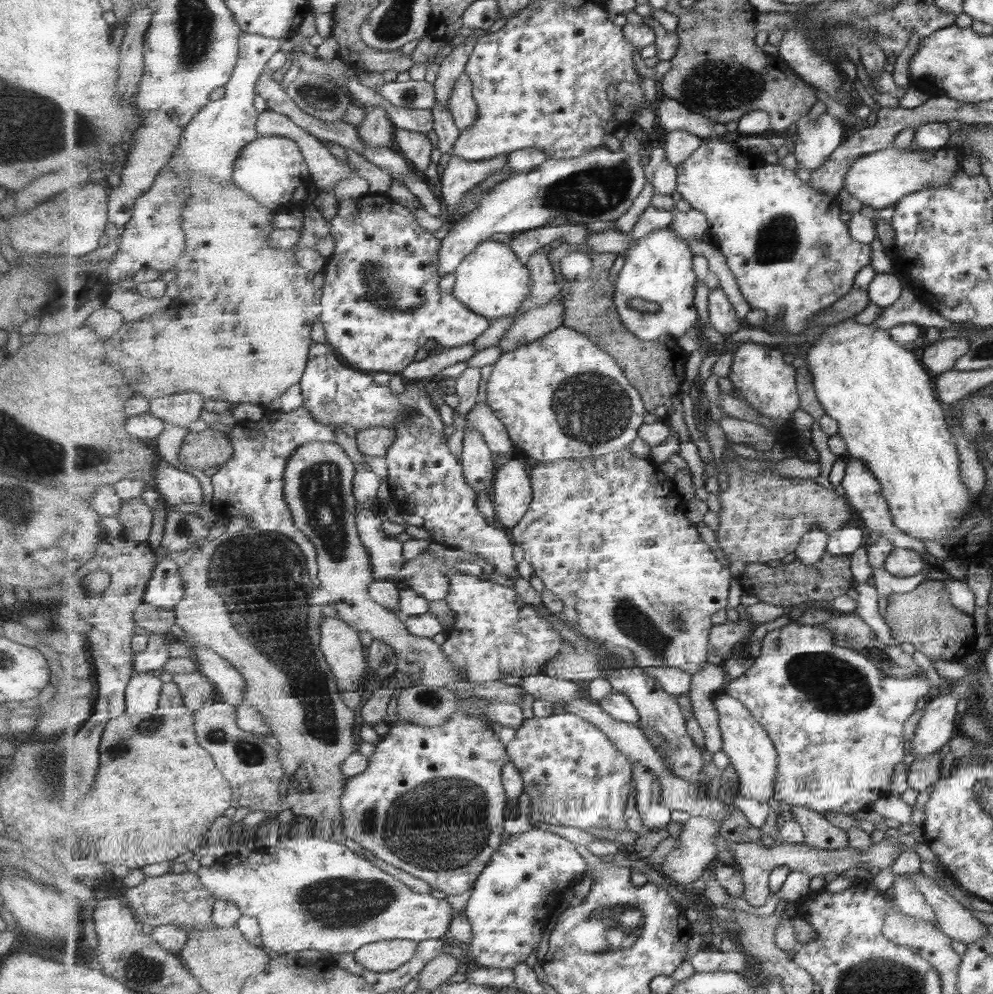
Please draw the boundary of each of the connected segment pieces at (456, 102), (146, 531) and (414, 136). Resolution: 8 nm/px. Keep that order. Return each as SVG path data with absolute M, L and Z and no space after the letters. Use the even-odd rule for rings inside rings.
M467 72L457 79L449 108L461 132L466 131L476 121L479 109L474 98L473 82Z
M140 497L125 501L117 519L127 538L137 542L145 542L153 530L153 510Z
M396 129L394 136L402 154L411 162L415 172L422 175L431 164L431 154L437 150L433 149L435 146L427 133Z

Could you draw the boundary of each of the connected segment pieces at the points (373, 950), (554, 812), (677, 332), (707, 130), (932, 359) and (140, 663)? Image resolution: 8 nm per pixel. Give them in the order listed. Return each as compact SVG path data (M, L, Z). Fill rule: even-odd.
M383 940L362 947L356 959L371 972L391 972L411 962L419 944L413 940Z
M572 713L532 717L523 721L506 748L510 760L517 765L524 778L524 792L531 798L532 824L545 822L573 826L583 831L589 828L606 828L613 832L630 830L625 813L634 784L634 765L597 725Z
M670 227L655 230L640 238L625 254L625 264L619 273L616 282L616 294L614 300L624 325L634 333L637 338L647 342L659 340L664 336L673 336L679 342L679 338L687 332L699 326L700 314L696 305L696 290L698 287L697 274L693 270L693 252L683 239L681 239ZM641 298L646 301L645 311L637 311L629 300Z
M658 97L654 115L658 117L659 125L668 132L683 129L703 139L708 139L714 134L715 121L668 97Z
M961 337L941 339L933 344L923 344L921 362L935 376L951 370L954 362L967 352L969 341Z
M152 633L150 636L148 647L135 653L136 673L149 673L153 670L159 670L171 660L171 640L169 636L156 635Z

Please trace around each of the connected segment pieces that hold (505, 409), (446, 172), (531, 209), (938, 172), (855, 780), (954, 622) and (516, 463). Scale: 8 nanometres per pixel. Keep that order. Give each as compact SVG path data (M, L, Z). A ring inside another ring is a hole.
M563 324L529 344L501 354L487 380L486 403L508 428L513 445L523 449L535 463L550 464L562 459L600 458L631 448L645 424L645 408L640 389L633 385L618 360L593 339Z
M452 154L447 166L441 170L441 198L445 210L443 219L447 219L447 213L457 214L457 202L465 193L483 182L490 174L501 170L507 161L508 154L482 161L472 161Z
M607 147L596 148L584 154L581 158L547 160L537 166L531 172L509 176L504 181L496 184L488 195L485 195L475 210L467 213L456 222L442 240L440 248L440 278L456 272L462 260L475 251L479 244L490 240L493 234L513 236L517 232L547 227L554 219L563 216L569 224L589 224L595 220L615 221L623 216L639 198L641 190L647 186L646 170L641 164L641 152L639 154L627 154L623 149L613 152Z
M889 146L865 155L855 162L847 173L845 190L861 199L864 205L881 210L881 208L893 207L899 199L912 192L946 184L952 178L952 174L961 167L960 164L963 164L963 156L952 146L924 153L894 149L893 146Z
M790 621L787 625L783 627L779 627L774 631L768 632L763 638L761 643L761 654L755 658L754 663L745 671L742 677L736 678L735 680L730 679L727 684L725 684L725 692L740 700L743 705L752 713L753 717L756 717L757 722L760 722L763 725L763 728L768 732L768 735L772 737L772 741L776 744L778 756L778 771L776 774L774 789L775 794L774 804L775 803L787 803L789 805L795 806L804 806L814 810L815 812L819 812L821 814L829 814L829 812L841 812L841 814L855 814L855 812L868 811L870 806L879 798L885 798L890 794L890 784L891 784L891 774L893 774L893 766L895 764L899 764L901 760L903 760L903 735L904 735L904 724L903 722L907 722L908 717L913 714L913 708L915 708L915 704L917 704L917 698L921 698L923 694L927 694L927 690L929 690L928 682L919 675L911 675L904 679L896 679L892 676L889 676L887 673L881 672L880 668L877 668L876 665L871 663L871 660L868 656L863 656L860 652L855 652L850 648L845 648L843 646L839 646L837 641L834 640L834 636L832 632L828 628L824 628L822 625L799 625L795 623L795 621Z
M925 579L911 592L890 594L886 600L887 605L882 618L895 641L911 644L914 650L927 656L931 663L934 660L957 661L975 651L973 620L948 601L941 581ZM967 632L969 632L969 640L967 640Z
M513 458L499 467L494 482L494 511L502 528L515 528L534 502L534 490L529 469L523 459Z

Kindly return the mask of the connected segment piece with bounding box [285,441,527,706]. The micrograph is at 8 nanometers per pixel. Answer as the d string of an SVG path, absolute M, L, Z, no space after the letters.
M311 442L303 444L293 452L289 458L289 464L285 468L285 501L291 509L296 527L301 529L303 534L313 541L317 548L317 579L319 586L313 592L313 602L320 606L330 606L336 610L339 619L349 623L355 630L364 630L374 636L374 640L382 640L397 653L398 671L412 675L417 683L428 686L445 687L451 689L455 694L472 694L483 699L495 699L509 701L513 704L523 702L523 693L527 693L521 686L511 686L500 681L473 682L468 681L462 670L457 665L452 665L448 654L444 648L435 643L429 637L422 637L412 633L401 614L396 614L385 608L374 600L370 592L370 586L377 580L373 574L372 556L368 548L361 540L360 532L357 528L356 516L358 502L354 496L354 479L357 474L356 465L349 458L348 454L336 442Z

